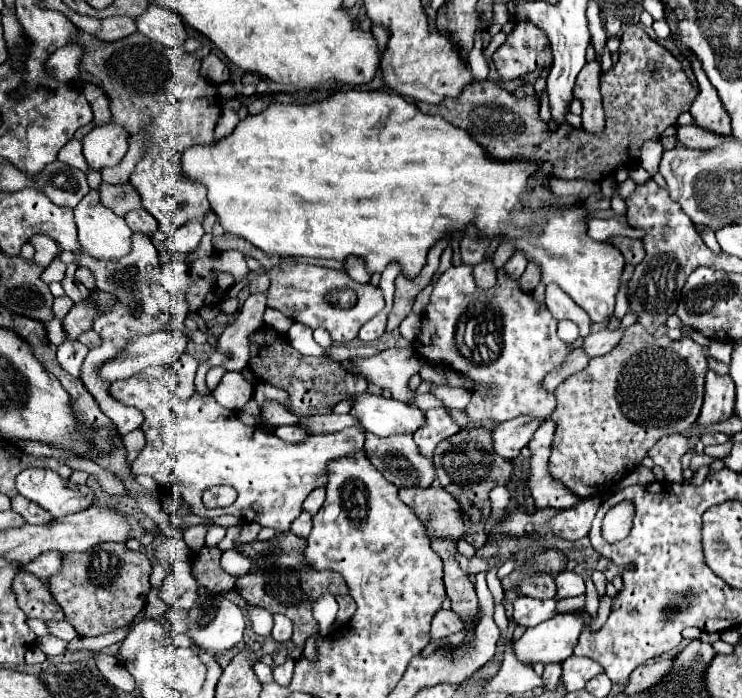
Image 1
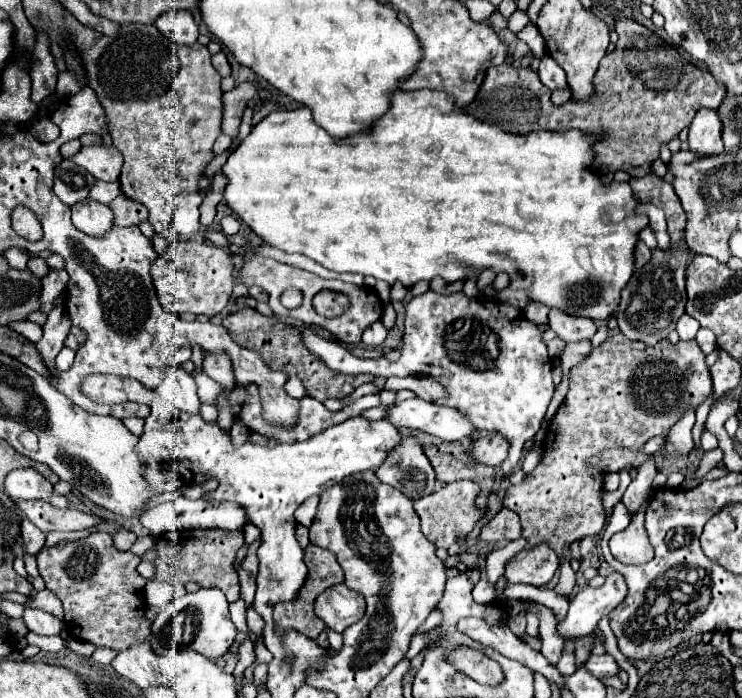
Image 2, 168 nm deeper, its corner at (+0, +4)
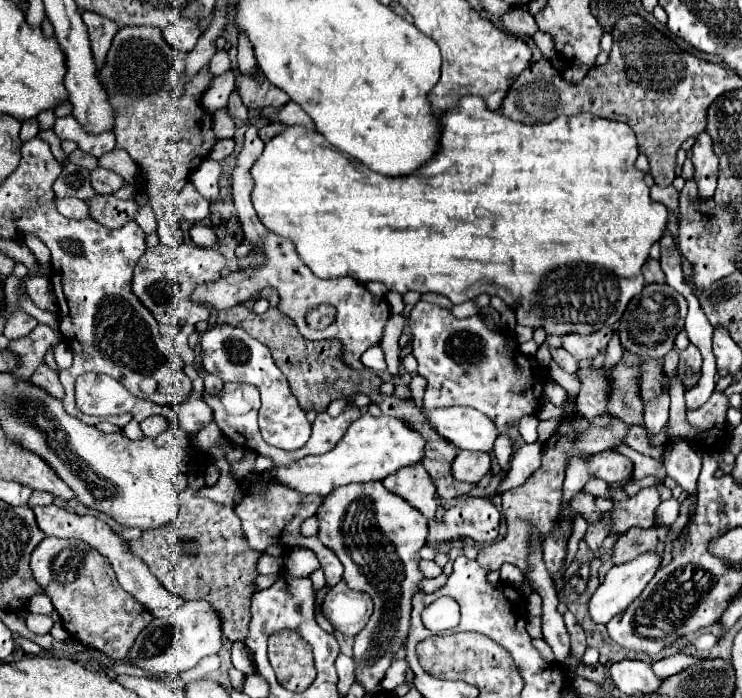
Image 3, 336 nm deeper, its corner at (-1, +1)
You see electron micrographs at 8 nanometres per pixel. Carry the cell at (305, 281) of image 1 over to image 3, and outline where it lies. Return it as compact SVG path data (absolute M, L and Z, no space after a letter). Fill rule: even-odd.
M248 125L248 131L246 131L246 139L244 139L244 147L238 155L238 165L234 169L234 183L232 183L232 195L234 195L234 207L238 211L238 219L242 223L242 233L244 233L244 241L242 243L250 243L254 245L252 251L264 255L264 263L262 265L256 265L256 267L248 267L248 269L240 269L240 271L232 271L228 277L220 277L218 281L214 283L208 283L208 285L202 285L200 289L194 291L194 299L202 305L208 305L208 309L228 309L228 307L234 307L234 305L242 305L246 303L250 297L254 297L258 291L266 289L266 287L274 287L280 295L280 305L278 305L278 311L280 313L288 313L288 317L292 317L292 321L296 323L300 335L304 339L310 339L310 341L320 341L320 339L340 339L342 345L344 345L344 361L354 367L354 369L362 369L362 363L360 363L360 355L376 345L380 339L382 339L382 329L390 317L390 305L386 301L386 297L376 297L376 295L370 295L368 289L364 285L360 285L358 281L350 279L350 277L340 277L340 279L318 279L302 261L300 257L296 255L294 251L294 245L272 233L270 229L266 229L252 203L250 203L250 191L252 191L252 179L250 179L250 165L256 161L256 157L262 153L262 147L264 147L264 141L258 139L258 127L256 125ZM316 305L334 305L336 307L336 321L322 329L322 331L314 331L308 327L306 323L306 313L308 309L316 307Z

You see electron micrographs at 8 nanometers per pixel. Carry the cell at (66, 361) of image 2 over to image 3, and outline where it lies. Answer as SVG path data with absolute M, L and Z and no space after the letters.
M58 343L54 349L54 359L58 363L58 369L68 369L72 365L72 351L68 349L68 345Z

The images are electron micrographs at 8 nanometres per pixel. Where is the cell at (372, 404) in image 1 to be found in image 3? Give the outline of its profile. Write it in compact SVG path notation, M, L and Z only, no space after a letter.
M448 407L448 409L420 409L428 425L458 449L490 453L498 437L494 423L472 407Z

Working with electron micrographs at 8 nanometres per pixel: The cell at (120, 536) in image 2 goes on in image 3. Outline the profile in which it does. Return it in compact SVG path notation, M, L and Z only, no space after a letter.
M46 505L46 507L34 507L34 515L36 515L36 523L38 527L52 537L74 537L74 539L82 539L88 545L92 545L96 551L100 551L110 563L112 569L116 571L116 577L120 581L120 585L136 597L138 603L142 603L146 609L156 609L156 607L166 607L172 599L172 595L160 585L160 581L150 573L150 569L144 565L144 561L140 561L138 557L134 557L134 553L130 551L130 545L126 539L122 539L120 535L116 535L104 521L100 521L98 517L92 515L76 515L70 513L66 509L60 509L56 505Z

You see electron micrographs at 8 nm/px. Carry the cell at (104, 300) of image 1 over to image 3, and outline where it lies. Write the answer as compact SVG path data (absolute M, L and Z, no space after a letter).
M40 365L40 369L36 369L36 373L30 377L34 385L46 389L50 395L54 395L56 399L62 399L64 397L64 389L60 385L60 379L58 379L58 371L50 369L48 365Z

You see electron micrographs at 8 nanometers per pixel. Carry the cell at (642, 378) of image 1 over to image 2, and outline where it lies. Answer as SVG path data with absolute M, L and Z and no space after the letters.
M615 334L605 340L601 346L593 348L591 354L571 370L569 394L559 406L555 418L549 424L545 442L543 442L543 460L541 464L517 486L509 486L503 498L503 508L519 514L523 526L523 538L527 538L525 550L533 550L535 546L547 542L551 550L561 560L561 578L557 584L557 594L567 596L575 586L575 572L571 570L571 550L569 546L585 536L601 534L607 524L607 514L603 508L603 472L585 468L589 456L607 448L629 448L641 450L647 440L653 436L667 436L669 426L675 424L675 418L687 410L687 406L699 406L713 390L711 374L705 364L705 354L699 346L689 342L671 344L667 340L659 342L659 346L645 346L643 342L631 342L623 334Z

